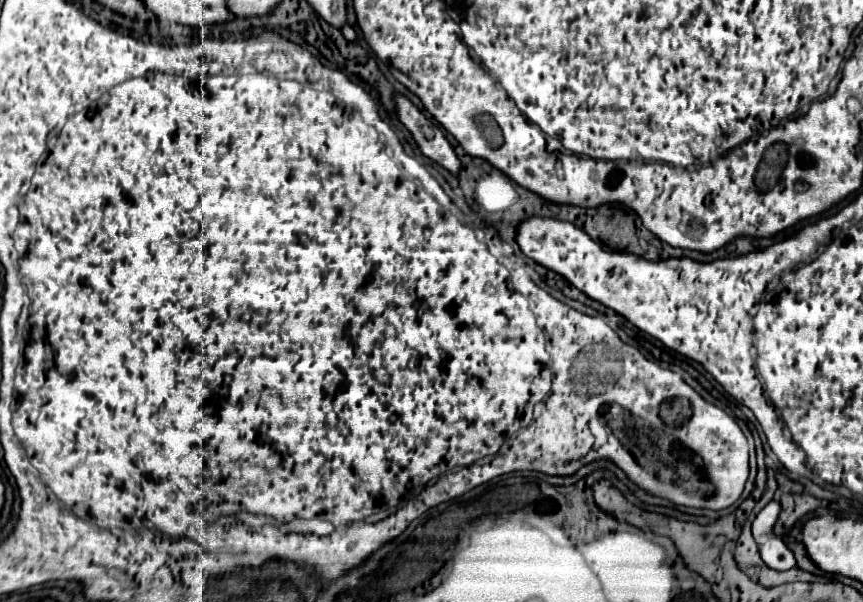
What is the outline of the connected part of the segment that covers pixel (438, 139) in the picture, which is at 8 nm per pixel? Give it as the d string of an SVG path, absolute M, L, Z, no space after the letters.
M395 96L395 104L397 104L397 114L401 122L413 134L421 152L433 162L441 164L445 170L459 174L461 162L453 146L449 144L449 140L443 136L443 132L431 120L427 120L423 112L417 110L405 96Z

